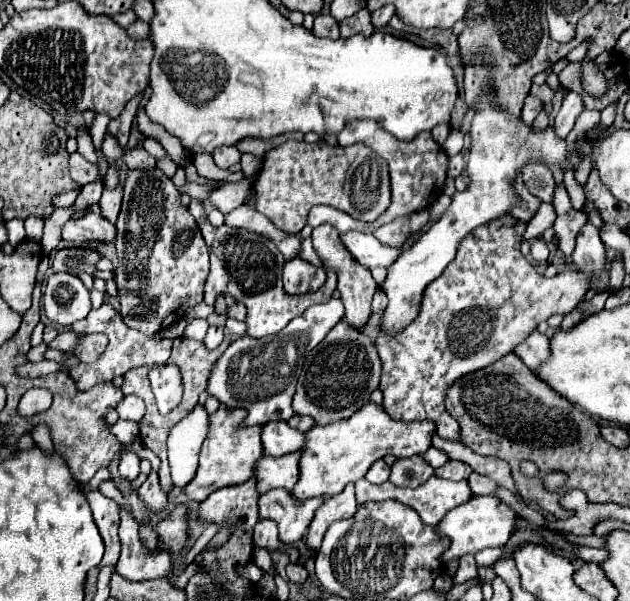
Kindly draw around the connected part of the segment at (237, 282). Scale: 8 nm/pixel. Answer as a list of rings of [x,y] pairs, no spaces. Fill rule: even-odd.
[[[192,201],[188,211],[196,219],[202,237],[210,251],[210,273],[204,285],[204,301],[208,305],[214,305],[217,296],[232,295],[234,301],[240,301],[246,305],[246,325],[250,337],[264,337],[264,335],[276,335],[282,331],[294,317],[302,315],[310,305],[326,303],[332,299],[332,291],[336,289],[336,273],[328,271],[326,283],[318,289],[318,293],[308,295],[286,295],[282,289],[282,267],[284,257],[278,253],[278,247],[268,237],[258,237],[258,233],[246,233],[244,229],[234,229],[228,225],[214,227],[200,201]]]

